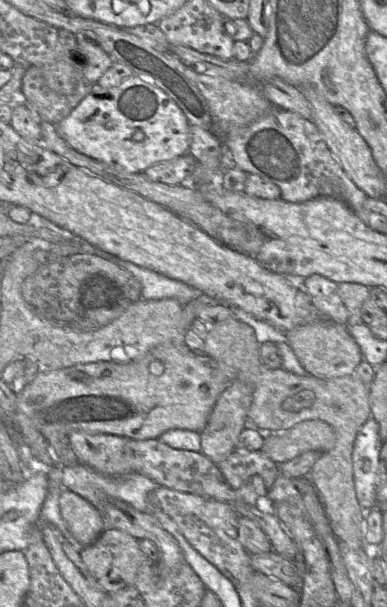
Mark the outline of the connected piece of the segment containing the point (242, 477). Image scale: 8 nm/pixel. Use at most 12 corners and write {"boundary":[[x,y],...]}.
{"boundary":[[235,449],[217,466],[233,490],[255,475],[270,489],[279,465],[262,450]]}

